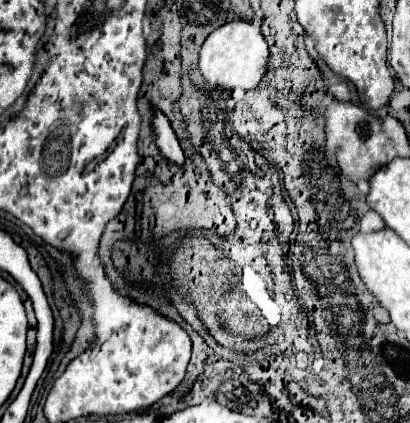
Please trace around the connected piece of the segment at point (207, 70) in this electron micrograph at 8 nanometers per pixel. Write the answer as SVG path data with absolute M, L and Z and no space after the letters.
M233 20L209 34L199 52L199 70L205 82L225 90L257 88L269 66L269 46L257 26L245 20Z

